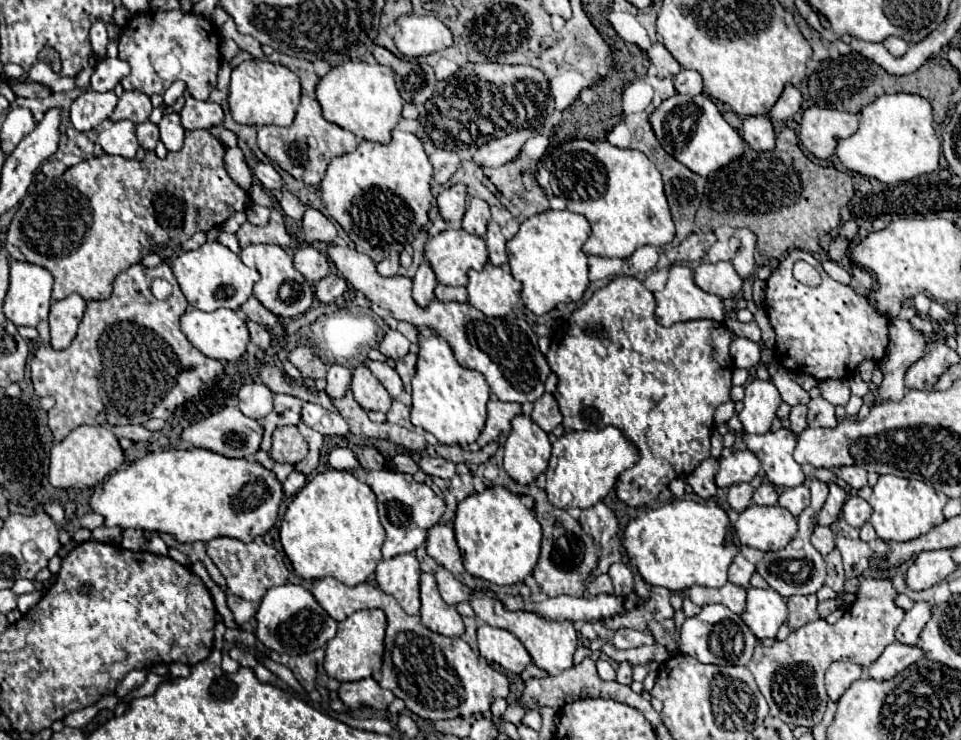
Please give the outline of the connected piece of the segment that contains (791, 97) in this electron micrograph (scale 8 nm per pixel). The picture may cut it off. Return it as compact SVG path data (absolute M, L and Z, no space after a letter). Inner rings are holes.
M789 85L789 87L781 93L779 101L771 107L771 111L769 111L771 121L787 121L787 119L793 119L793 115L795 115L795 113L799 111L799 107L801 107L801 101L803 101L803 97L801 97L799 89Z

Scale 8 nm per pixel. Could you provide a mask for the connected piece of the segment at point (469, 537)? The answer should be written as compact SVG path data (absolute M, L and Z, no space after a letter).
M499 485L487 487L483 493L473 493L459 503L457 517L453 523L455 537L463 553L463 565L473 577L485 579L495 585L513 585L523 581L533 571L541 549L541 525L537 523L535 515L521 503L519 495L513 495L509 489Z

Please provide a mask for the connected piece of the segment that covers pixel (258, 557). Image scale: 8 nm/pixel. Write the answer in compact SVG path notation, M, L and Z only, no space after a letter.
M215 537L205 547L207 547L207 555L213 559L217 569L223 573L229 593L243 597L245 601L259 603L259 599L263 599L263 595L271 587L287 583L289 571L283 563L283 557L271 545L263 543L263 539L243 543L239 539L231 539L231 537Z

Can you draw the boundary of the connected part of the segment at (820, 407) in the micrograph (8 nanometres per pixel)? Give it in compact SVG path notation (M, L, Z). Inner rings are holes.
M821 395L809 401L809 415L807 415L807 425L809 427L835 427L839 423L835 415L835 407L827 403Z

